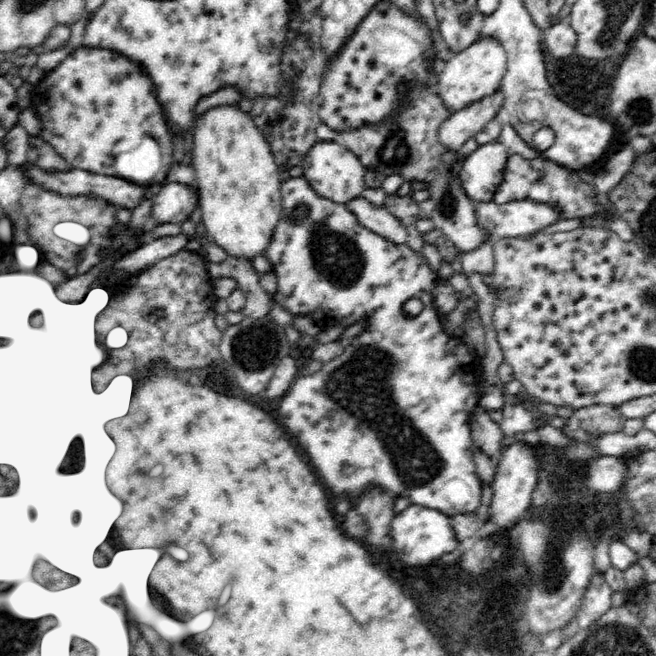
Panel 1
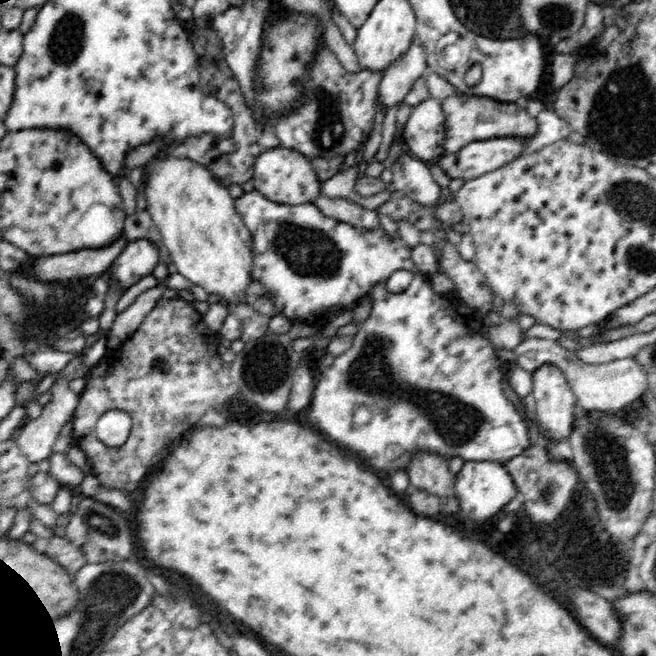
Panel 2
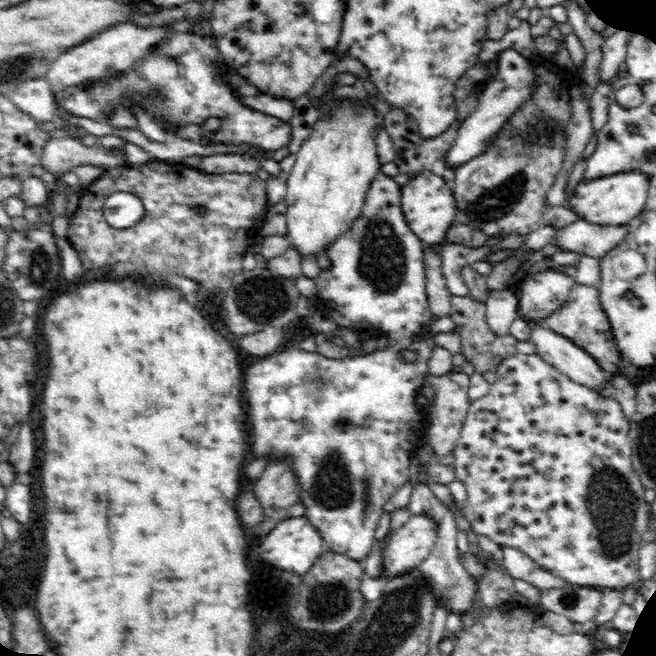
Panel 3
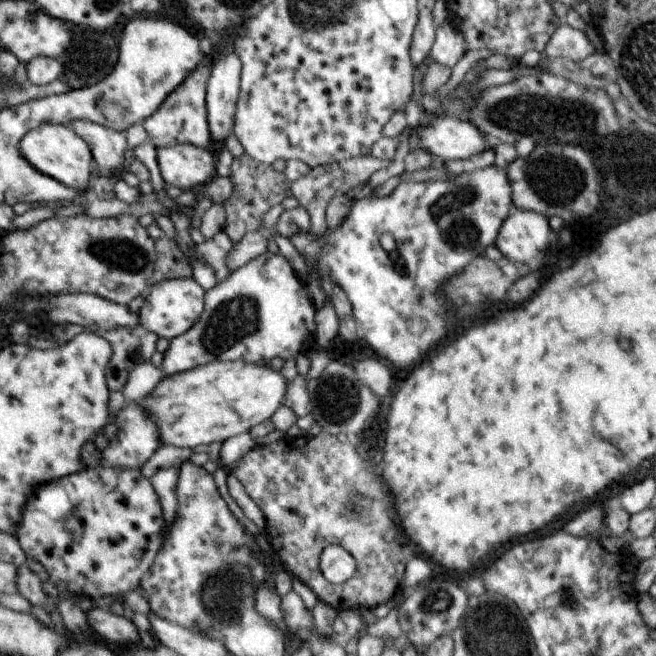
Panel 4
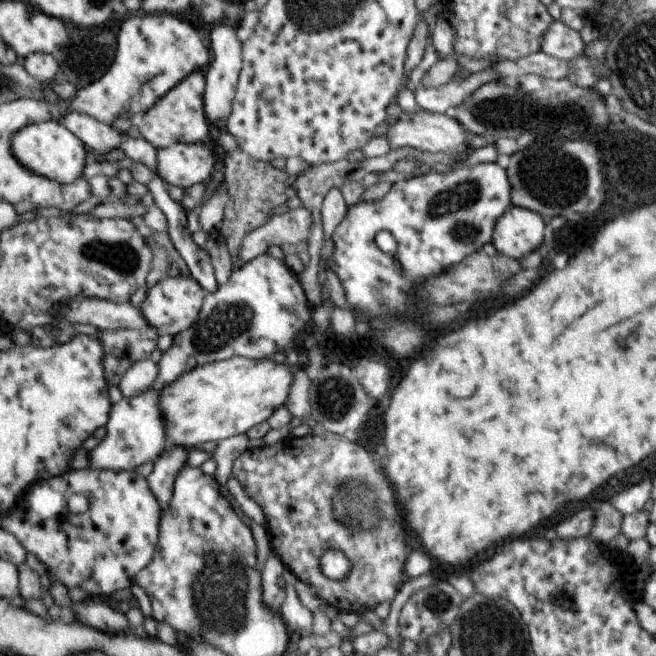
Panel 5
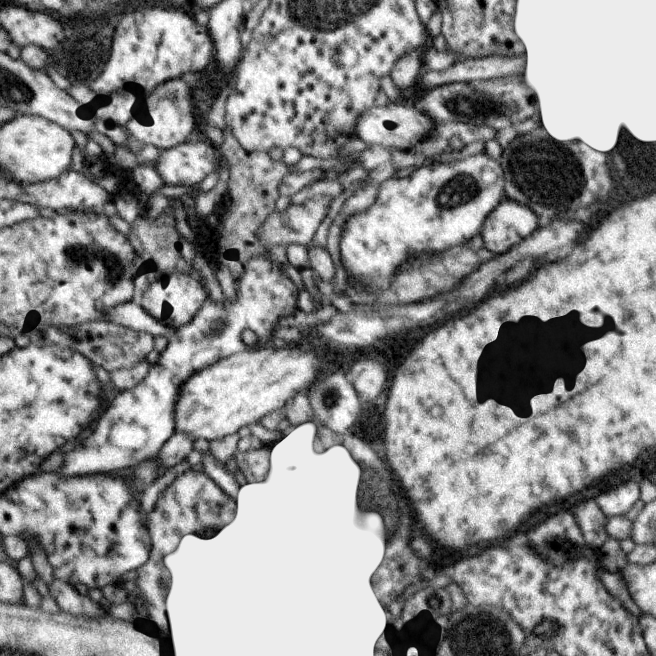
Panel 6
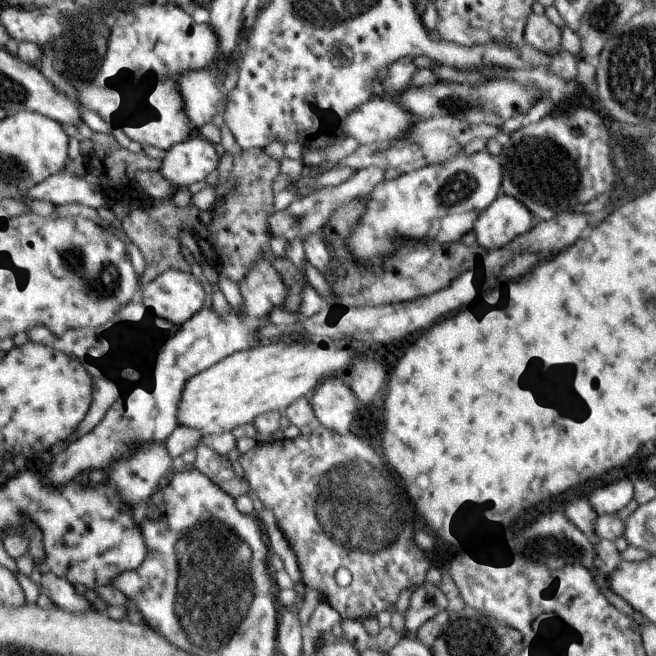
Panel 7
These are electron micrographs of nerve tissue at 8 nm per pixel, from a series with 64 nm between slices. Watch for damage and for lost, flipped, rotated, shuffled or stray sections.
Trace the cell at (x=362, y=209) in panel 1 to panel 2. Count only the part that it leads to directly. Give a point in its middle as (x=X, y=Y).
(x=352, y=213)

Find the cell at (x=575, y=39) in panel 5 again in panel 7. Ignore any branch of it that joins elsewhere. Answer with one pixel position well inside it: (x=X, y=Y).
(x=542, y=33)

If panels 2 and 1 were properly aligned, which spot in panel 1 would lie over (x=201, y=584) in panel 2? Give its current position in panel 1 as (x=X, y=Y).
(x=126, y=530)

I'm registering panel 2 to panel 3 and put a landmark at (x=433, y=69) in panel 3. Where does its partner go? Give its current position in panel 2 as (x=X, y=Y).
(x=179, y=91)

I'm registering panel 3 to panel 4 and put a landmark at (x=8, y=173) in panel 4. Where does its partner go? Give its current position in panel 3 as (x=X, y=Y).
(x=631, y=142)

